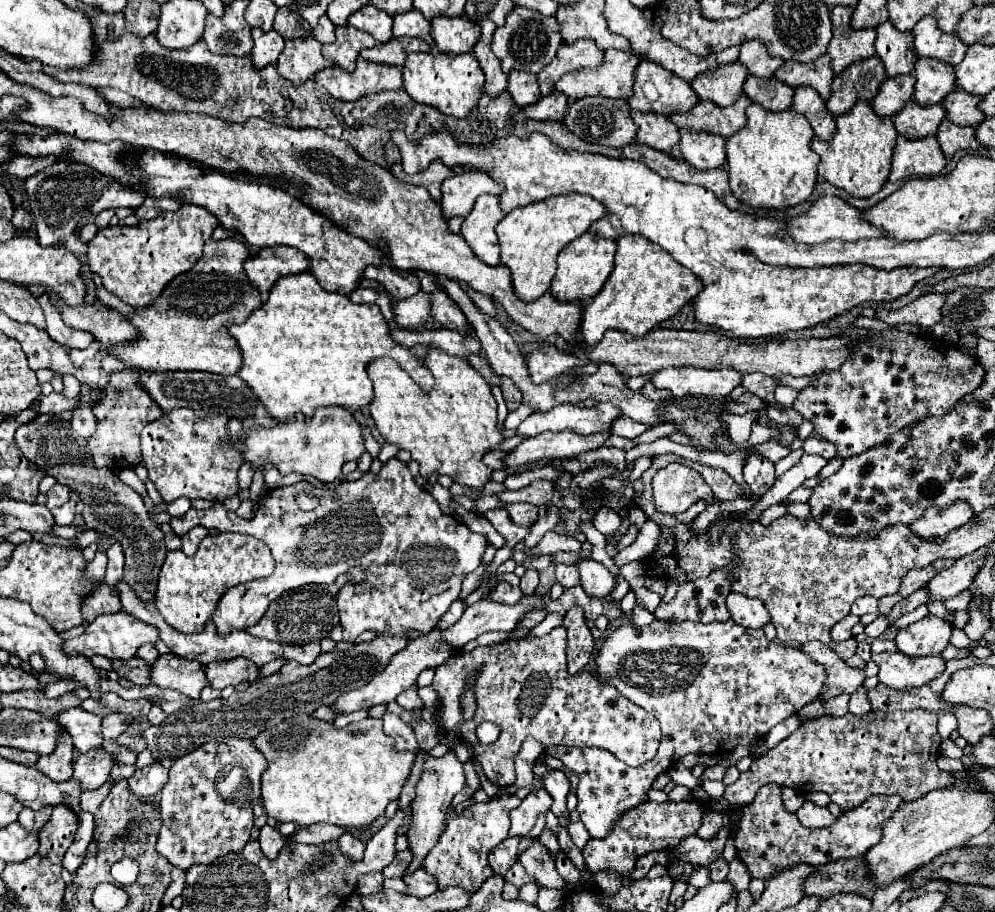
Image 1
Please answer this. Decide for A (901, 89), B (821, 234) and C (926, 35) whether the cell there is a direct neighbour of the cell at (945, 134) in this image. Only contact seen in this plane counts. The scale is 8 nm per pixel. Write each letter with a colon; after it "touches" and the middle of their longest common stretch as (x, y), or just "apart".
A: apart
B: apart
C: apart

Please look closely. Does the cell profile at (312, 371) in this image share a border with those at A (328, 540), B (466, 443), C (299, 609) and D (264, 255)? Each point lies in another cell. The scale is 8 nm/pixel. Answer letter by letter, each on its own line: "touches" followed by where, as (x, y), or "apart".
A: apart
B: touches (404, 370)
C: apart
D: touches (280, 277)

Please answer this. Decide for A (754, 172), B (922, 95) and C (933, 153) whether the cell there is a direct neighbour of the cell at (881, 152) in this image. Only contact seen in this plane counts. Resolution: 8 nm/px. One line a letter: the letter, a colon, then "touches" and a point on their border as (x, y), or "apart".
A: touches (817, 155)
B: apart
C: touches (891, 157)

